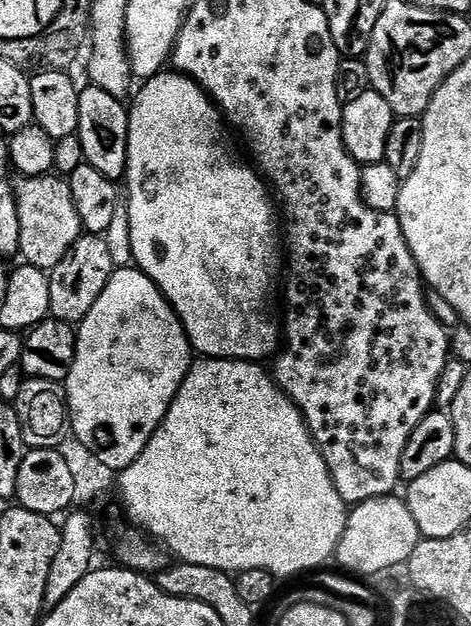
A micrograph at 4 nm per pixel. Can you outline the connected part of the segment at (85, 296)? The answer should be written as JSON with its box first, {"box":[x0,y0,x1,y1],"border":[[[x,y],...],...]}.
{"box":[49,233,116,325],"border":[[[86,233],[80,235],[73,249],[69,249],[69,253],[65,253],[65,257],[61,257],[59,264],[49,272],[50,318],[60,319],[72,325],[82,323],[89,309],[93,309],[97,297],[101,297],[105,285],[109,285],[109,277],[116,269],[113,253],[104,236]]]}

